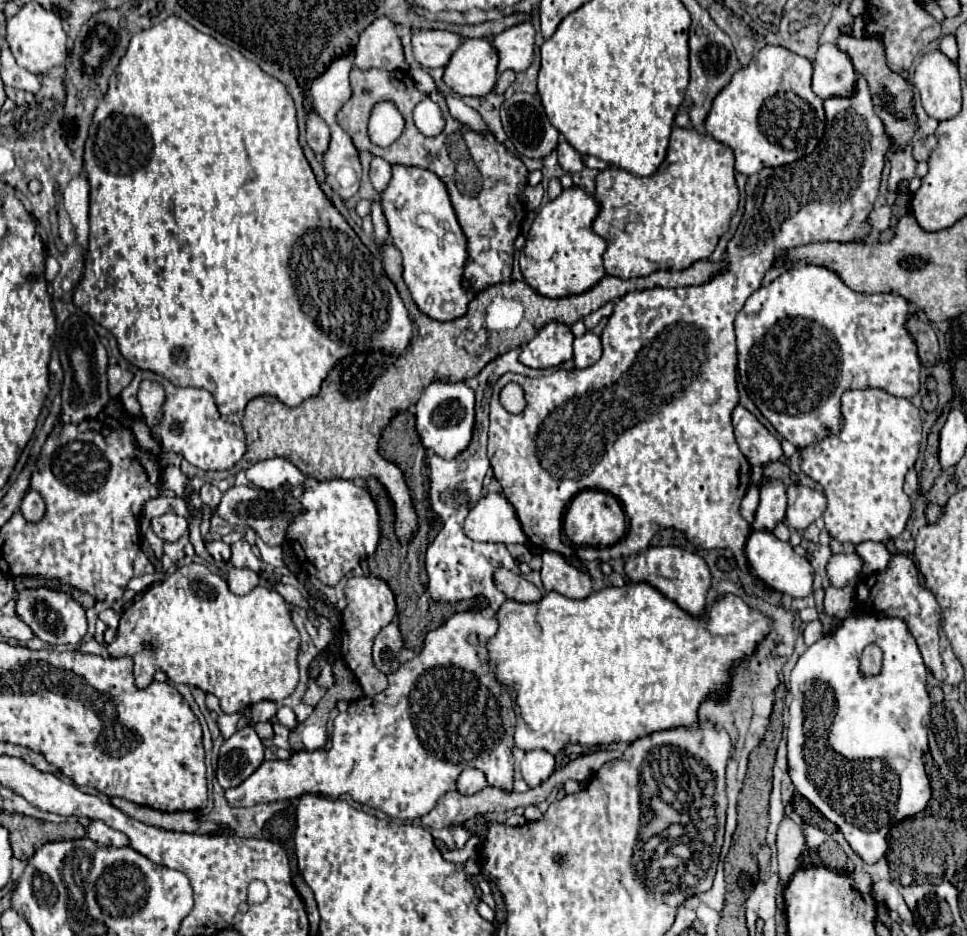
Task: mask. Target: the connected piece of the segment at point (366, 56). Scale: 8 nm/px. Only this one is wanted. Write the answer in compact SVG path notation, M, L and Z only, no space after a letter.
M390 18L374 20L362 34L354 50L354 68L408 70L396 28Z

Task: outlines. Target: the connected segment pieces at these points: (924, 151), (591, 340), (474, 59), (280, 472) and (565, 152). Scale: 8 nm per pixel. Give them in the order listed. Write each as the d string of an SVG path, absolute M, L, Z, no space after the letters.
M926 136L926 138L922 138L922 140L918 140L918 142L914 142L914 160L928 160L930 158L930 154L932 154L932 150L936 148L936 138L934 136Z
M586 332L580 338L574 338L574 364L576 368L588 368L598 362L602 356L600 338L594 332Z
M468 38L444 68L444 84L462 98L482 98L496 84L496 64L498 54L486 38Z
M288 458L260 460L246 470L246 478L262 490L282 490L284 486L294 490L306 482L306 476Z
M562 142L558 146L558 162L560 166L568 172L568 174L574 174L574 172L580 172L584 168L584 162L582 162L582 154L578 154L568 142Z

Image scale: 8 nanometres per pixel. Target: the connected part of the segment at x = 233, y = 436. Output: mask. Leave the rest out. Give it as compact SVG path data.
M166 380L166 404L164 418L158 426L156 436L168 452L186 458L190 464L204 470L230 470L242 460L246 452L244 432L240 426L224 420L218 406L208 390L202 388L180 388Z

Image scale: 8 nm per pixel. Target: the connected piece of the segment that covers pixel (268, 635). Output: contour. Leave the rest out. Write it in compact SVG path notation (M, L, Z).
M204 564L182 566L162 584L148 588L140 598L136 598L122 614L118 636L106 650L112 658L134 658L136 688L150 686L154 674L160 670L176 684L196 686L206 694L214 694L220 700L224 714L242 712L262 700L282 702L300 682L300 634L292 622L292 606L276 590L268 590L264 586L256 586L246 596L236 596L228 590L226 580L220 574L210 572Z

